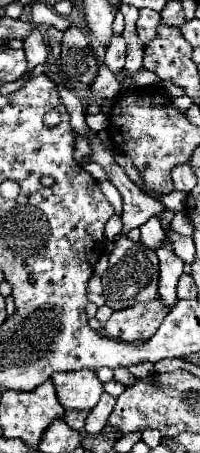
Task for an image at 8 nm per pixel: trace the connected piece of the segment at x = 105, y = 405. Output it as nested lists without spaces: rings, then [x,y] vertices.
[[[103,393],[99,405],[95,405],[95,407],[89,411],[87,419],[85,419],[85,433],[87,433],[87,435],[97,435],[97,433],[103,431],[103,427],[105,427],[105,423],[107,423],[107,417],[109,417],[111,411],[113,411],[113,405],[115,405],[115,397]]]

